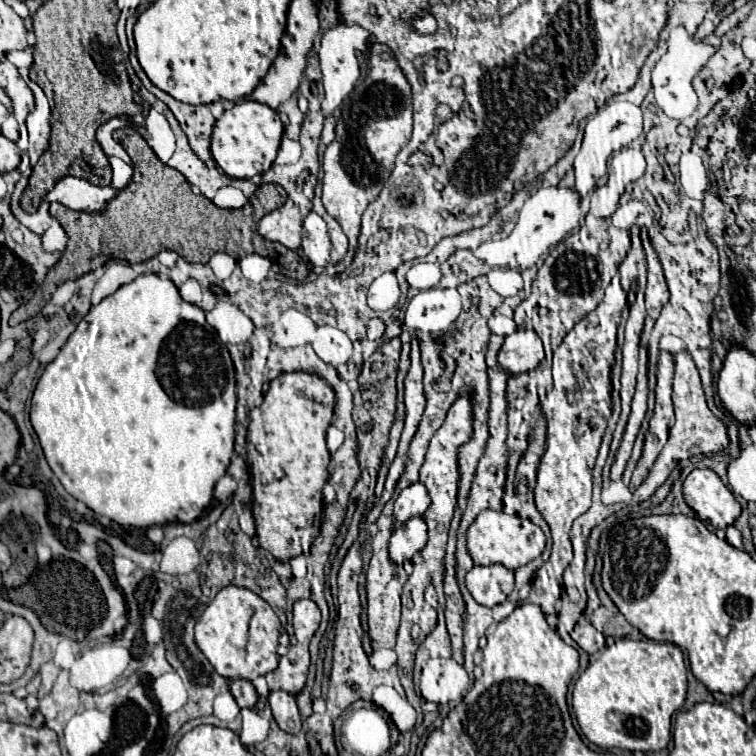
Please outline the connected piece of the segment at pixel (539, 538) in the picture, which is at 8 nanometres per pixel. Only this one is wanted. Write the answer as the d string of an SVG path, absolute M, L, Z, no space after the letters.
M484 509L474 519L474 525L470 525L466 533L466 545L472 561L476 565L492 565L502 563L506 569L514 571L520 565L526 565L528 561L536 559L544 549L544 533L534 525L532 521L526 521L518 515L506 515L502 511Z

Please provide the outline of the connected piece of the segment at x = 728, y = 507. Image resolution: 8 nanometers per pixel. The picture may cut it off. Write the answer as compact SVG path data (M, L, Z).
M694 469L682 487L684 501L700 521L726 529L740 515L740 503L712 469Z

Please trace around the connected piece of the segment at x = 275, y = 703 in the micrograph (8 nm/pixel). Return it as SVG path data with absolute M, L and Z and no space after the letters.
M272 691L268 703L278 727L290 735L298 735L302 729L302 719L298 713L296 699L286 691Z

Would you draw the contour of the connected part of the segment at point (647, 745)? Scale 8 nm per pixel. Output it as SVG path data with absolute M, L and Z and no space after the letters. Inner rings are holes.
M616 639L598 657L590 661L586 671L578 677L572 691L572 709L576 713L578 725L588 741L600 749L628 749L628 751L662 751L670 741L672 715L686 701L686 665L684 655L674 643L660 641L634 641Z

